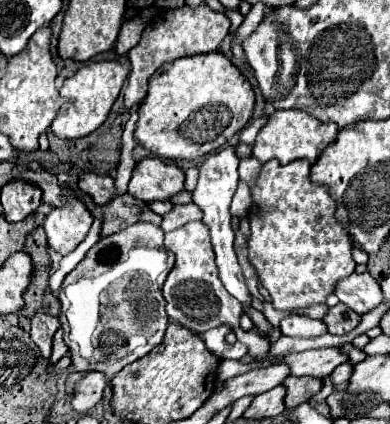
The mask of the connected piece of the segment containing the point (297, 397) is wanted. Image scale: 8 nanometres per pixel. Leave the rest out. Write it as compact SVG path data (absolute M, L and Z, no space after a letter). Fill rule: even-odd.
M288 376L284 378L282 386L286 386L286 408L294 408L294 404L302 404L308 402L316 392L320 392L322 388L322 380L320 378L312 378L312 376Z

